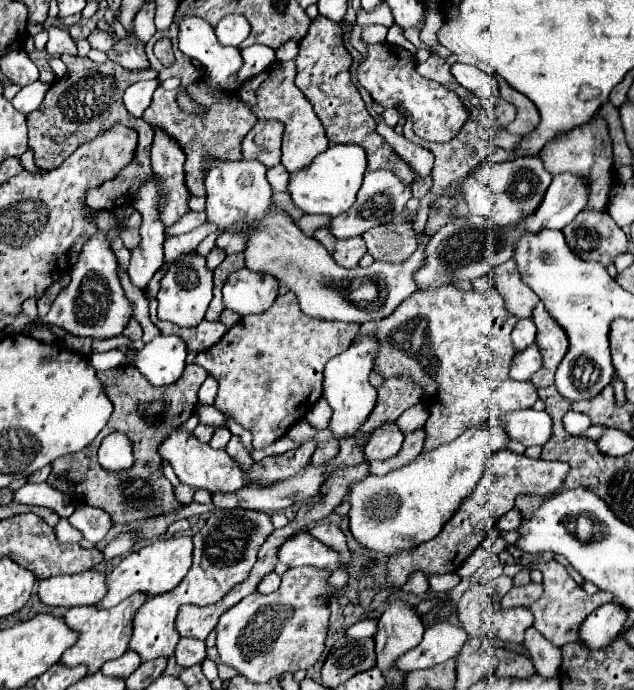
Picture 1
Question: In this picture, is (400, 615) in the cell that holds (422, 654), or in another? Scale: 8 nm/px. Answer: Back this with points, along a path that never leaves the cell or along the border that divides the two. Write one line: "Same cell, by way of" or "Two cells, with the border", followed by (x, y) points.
Two cells, with the border (395, 668), (396, 662), (401, 658), (401, 655), (407, 654), (409, 651), (412, 651), (412, 648), (420, 644), (425, 627)

